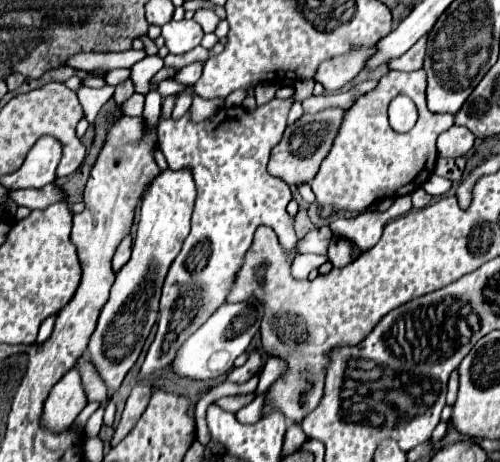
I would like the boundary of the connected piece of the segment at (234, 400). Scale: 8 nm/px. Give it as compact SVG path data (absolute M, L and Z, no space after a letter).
M238 395L238 397L222 397L222 399L218 399L218 401L214 401L214 405L218 405L218 407L222 407L224 411L230 411L230 413L236 413L238 409L242 409L242 407L246 407L250 401L254 399L254 395Z

